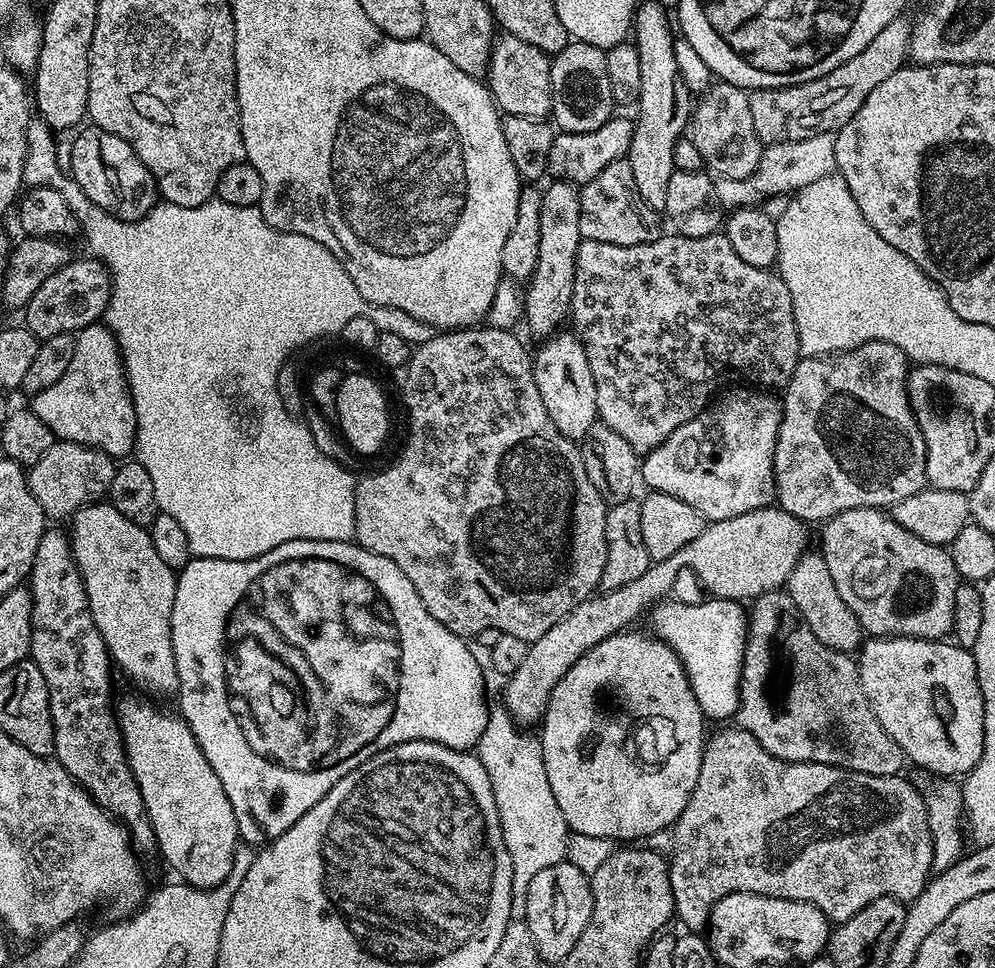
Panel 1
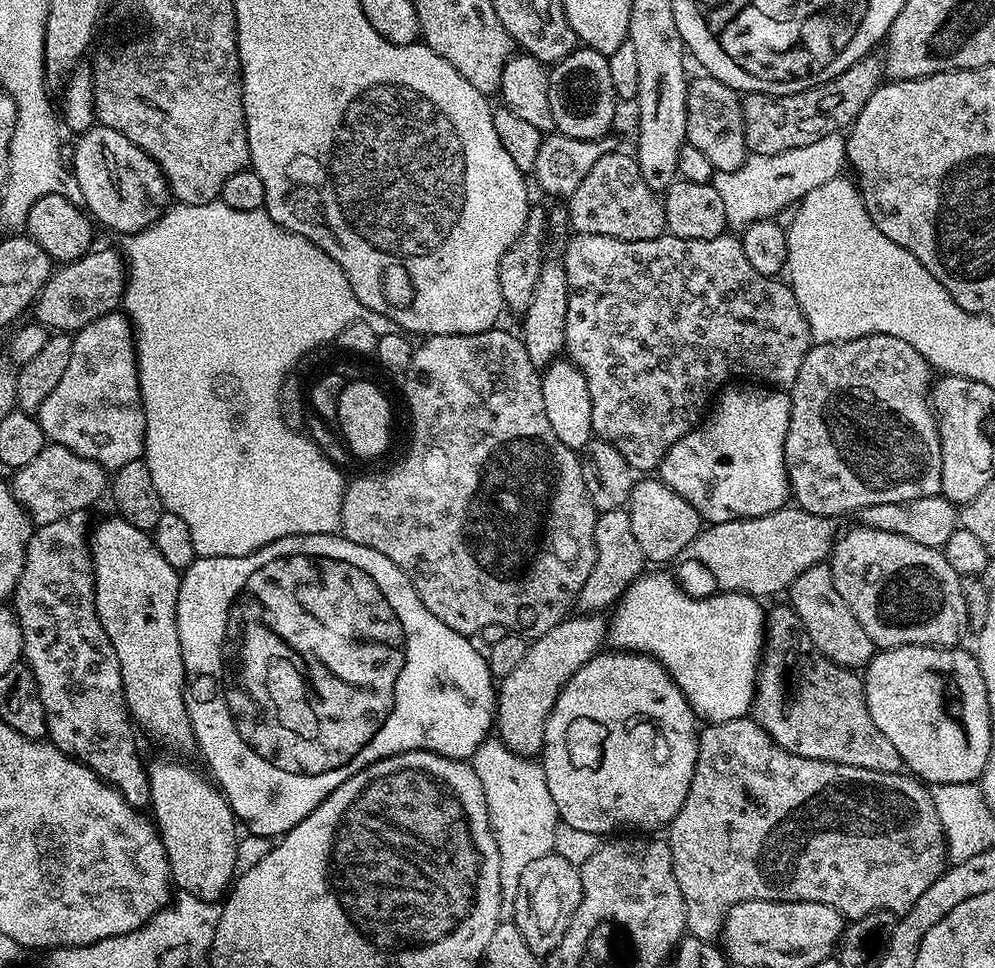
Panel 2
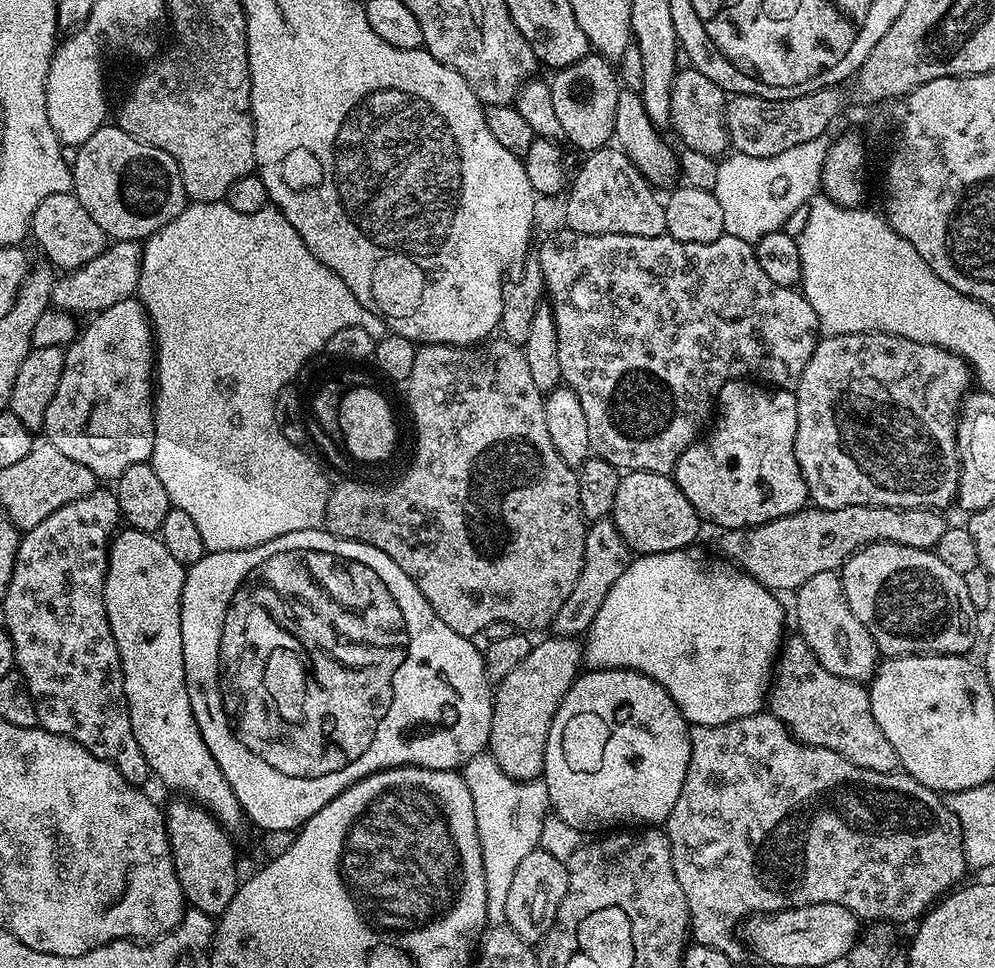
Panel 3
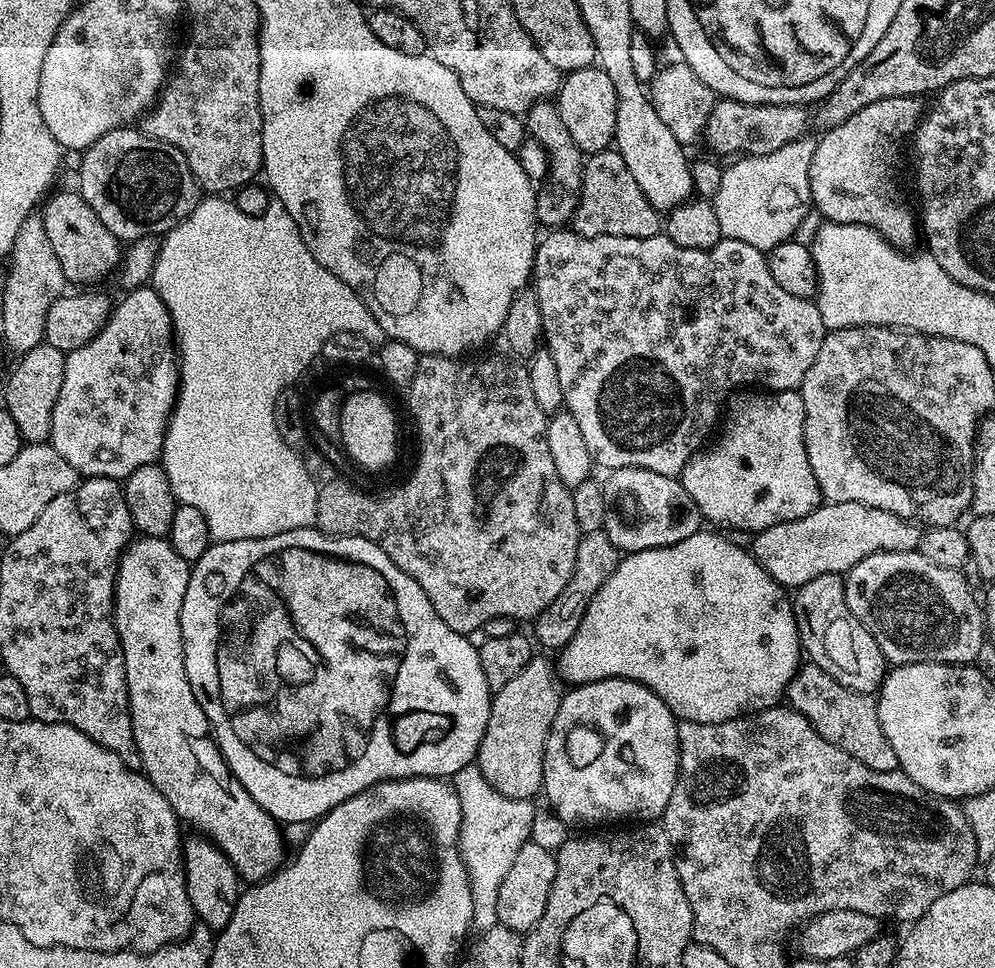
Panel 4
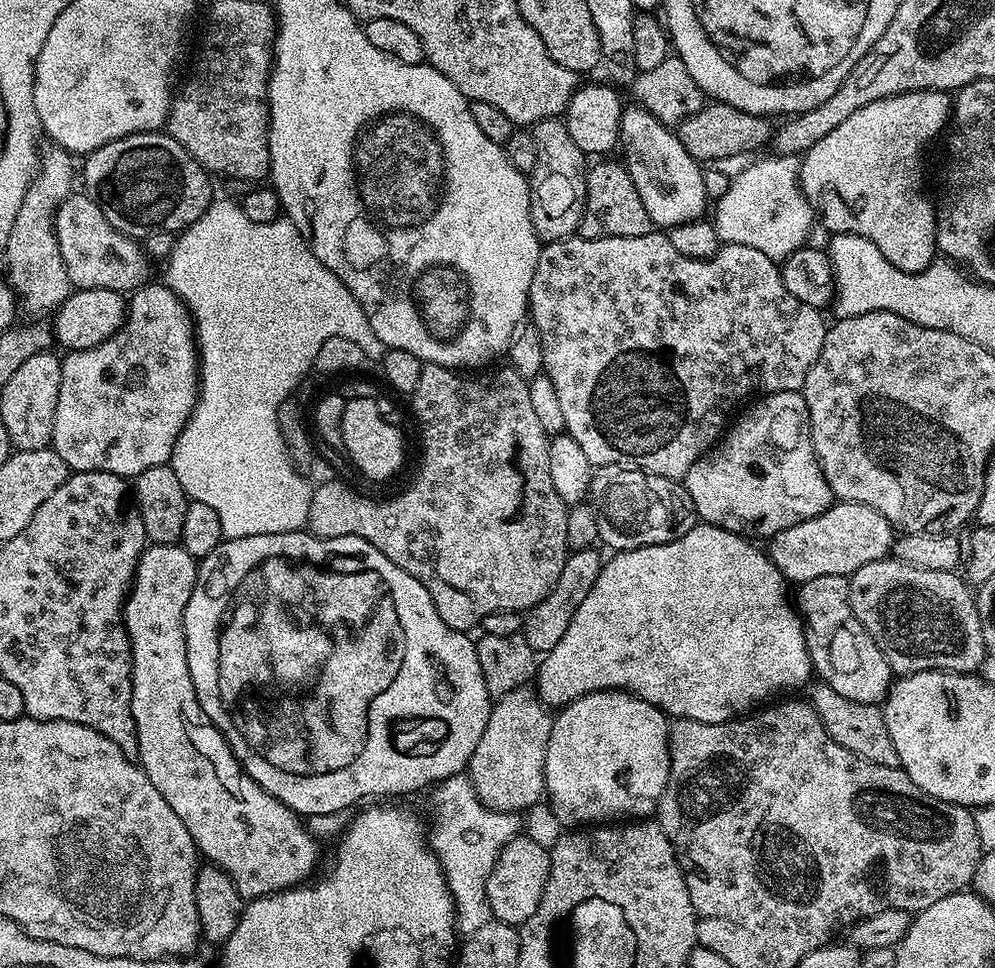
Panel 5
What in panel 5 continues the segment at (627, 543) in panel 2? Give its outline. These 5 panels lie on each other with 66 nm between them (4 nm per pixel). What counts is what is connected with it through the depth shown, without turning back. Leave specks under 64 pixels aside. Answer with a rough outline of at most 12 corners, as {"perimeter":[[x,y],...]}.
{"perimeter":[[595,547],[569,551],[558,582],[528,609],[522,634],[536,653],[562,642],[598,582]]}

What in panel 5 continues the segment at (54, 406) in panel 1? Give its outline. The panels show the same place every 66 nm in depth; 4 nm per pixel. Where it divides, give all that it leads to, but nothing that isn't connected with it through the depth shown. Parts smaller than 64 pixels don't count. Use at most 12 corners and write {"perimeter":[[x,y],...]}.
{"perimeter":[[167,283],[60,361],[72,472],[169,463],[194,410],[192,313]]}

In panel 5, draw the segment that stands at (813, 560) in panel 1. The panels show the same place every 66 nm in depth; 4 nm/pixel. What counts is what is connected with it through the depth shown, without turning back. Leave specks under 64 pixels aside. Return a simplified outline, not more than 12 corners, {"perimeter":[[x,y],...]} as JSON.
{"perimeter":[[849,577],[799,585],[815,675],[879,705],[894,673],[854,618]]}

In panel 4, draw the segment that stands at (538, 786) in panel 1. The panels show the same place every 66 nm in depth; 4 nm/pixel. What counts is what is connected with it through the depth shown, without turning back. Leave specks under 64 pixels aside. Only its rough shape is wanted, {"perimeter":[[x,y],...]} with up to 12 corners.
{"perimeter":[[472,772],[471,927],[497,927],[498,890],[537,805]]}

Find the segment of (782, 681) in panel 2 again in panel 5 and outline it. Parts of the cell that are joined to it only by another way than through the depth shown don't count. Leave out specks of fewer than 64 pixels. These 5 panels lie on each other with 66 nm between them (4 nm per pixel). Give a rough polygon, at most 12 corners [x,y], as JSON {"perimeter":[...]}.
{"perimeter":[[807,689],[838,746],[883,768],[900,767],[877,705]]}

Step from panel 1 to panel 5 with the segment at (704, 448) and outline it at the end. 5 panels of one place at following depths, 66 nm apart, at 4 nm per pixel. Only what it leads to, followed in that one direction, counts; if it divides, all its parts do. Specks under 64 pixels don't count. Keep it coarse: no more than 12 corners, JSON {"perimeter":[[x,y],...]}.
{"perimeter":[[803,391],[769,392],[682,481],[703,523],[777,536],[834,503]]}

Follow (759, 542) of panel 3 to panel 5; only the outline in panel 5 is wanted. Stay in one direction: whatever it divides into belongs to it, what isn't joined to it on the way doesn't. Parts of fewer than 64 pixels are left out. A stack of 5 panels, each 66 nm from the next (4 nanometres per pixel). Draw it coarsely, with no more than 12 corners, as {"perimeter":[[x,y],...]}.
{"perimeter":[[836,502],[771,537],[785,581],[851,578],[885,559],[892,524]]}

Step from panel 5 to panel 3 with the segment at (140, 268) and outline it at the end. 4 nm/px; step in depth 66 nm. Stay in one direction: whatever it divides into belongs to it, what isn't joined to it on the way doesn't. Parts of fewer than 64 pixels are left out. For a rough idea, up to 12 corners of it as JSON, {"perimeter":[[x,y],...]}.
{"perimeter":[[72,192],[34,210],[31,239],[53,269],[72,272],[106,247]]}

